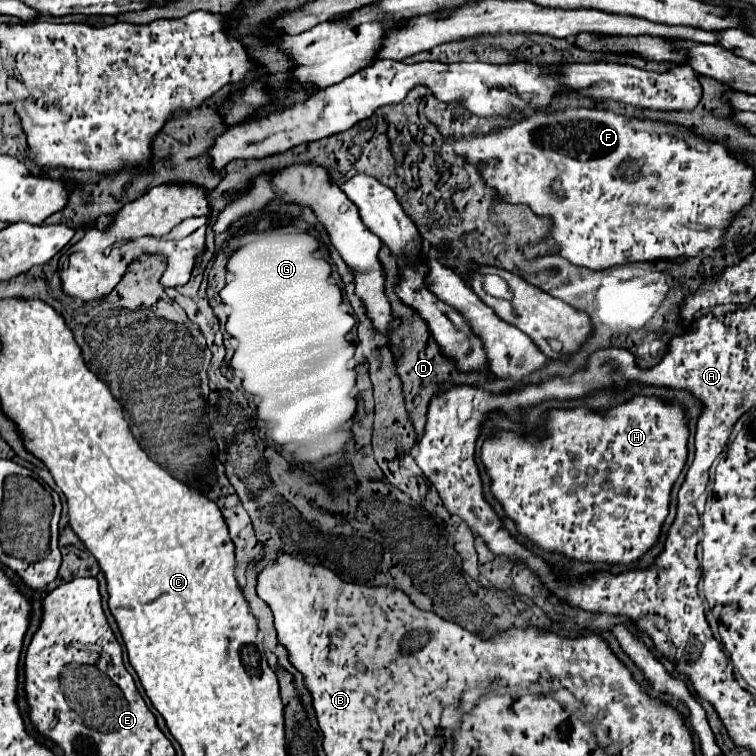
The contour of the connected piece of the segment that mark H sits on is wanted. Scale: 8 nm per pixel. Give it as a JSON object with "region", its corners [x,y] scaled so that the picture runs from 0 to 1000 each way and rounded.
{"region":[[[839,525],[833,533],[817,536],[812,541],[807,541],[804,546],[794,549],[794,546],[780,546],[772,538],[765,541],[735,541],[725,546],[722,554],[722,567],[725,573],[720,573],[717,567],[712,567],[706,573],[706,578],[701,581],[688,581],[680,573],[669,573],[661,570],[656,573],[651,581],[646,581],[638,591],[638,610],[646,620],[646,628],[651,634],[651,652],[656,655],[656,660],[661,665],[667,665],[667,673],[672,679],[672,684],[685,694],[685,702],[704,713],[712,724],[722,726],[722,729],[733,729],[733,731],[746,731],[757,739],[767,739],[767,742],[783,742],[783,745],[836,745],[844,737],[849,737],[868,716],[873,708],[873,697],[884,681],[884,668],[886,668],[886,649],[892,636],[897,634],[905,612],[907,612],[907,583],[910,583],[910,565],[907,565],[907,554],[905,554],[905,544],[897,536],[881,536],[873,533],[873,528],[868,525]]]}

